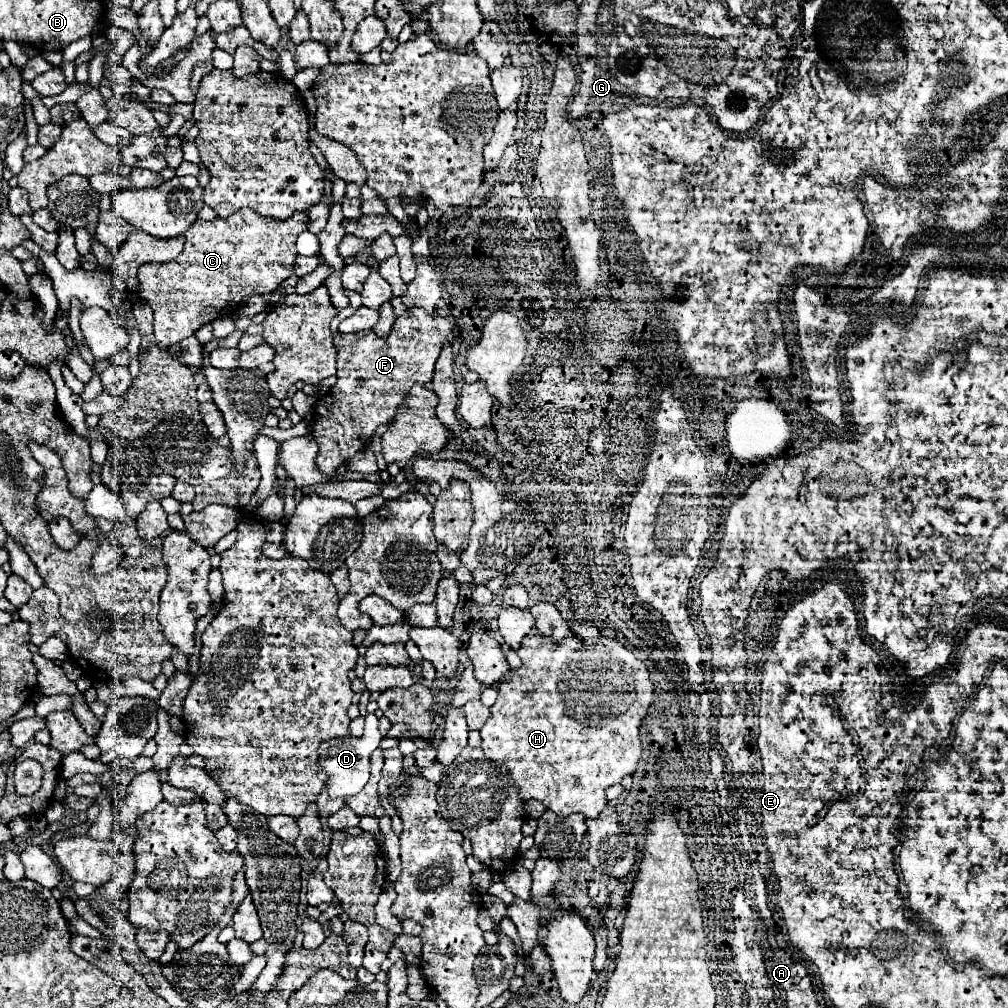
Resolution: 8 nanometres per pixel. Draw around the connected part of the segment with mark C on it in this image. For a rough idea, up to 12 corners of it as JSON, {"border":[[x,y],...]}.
{"border":[[308,215],[198,219],[138,269],[166,349],[294,273]]}

